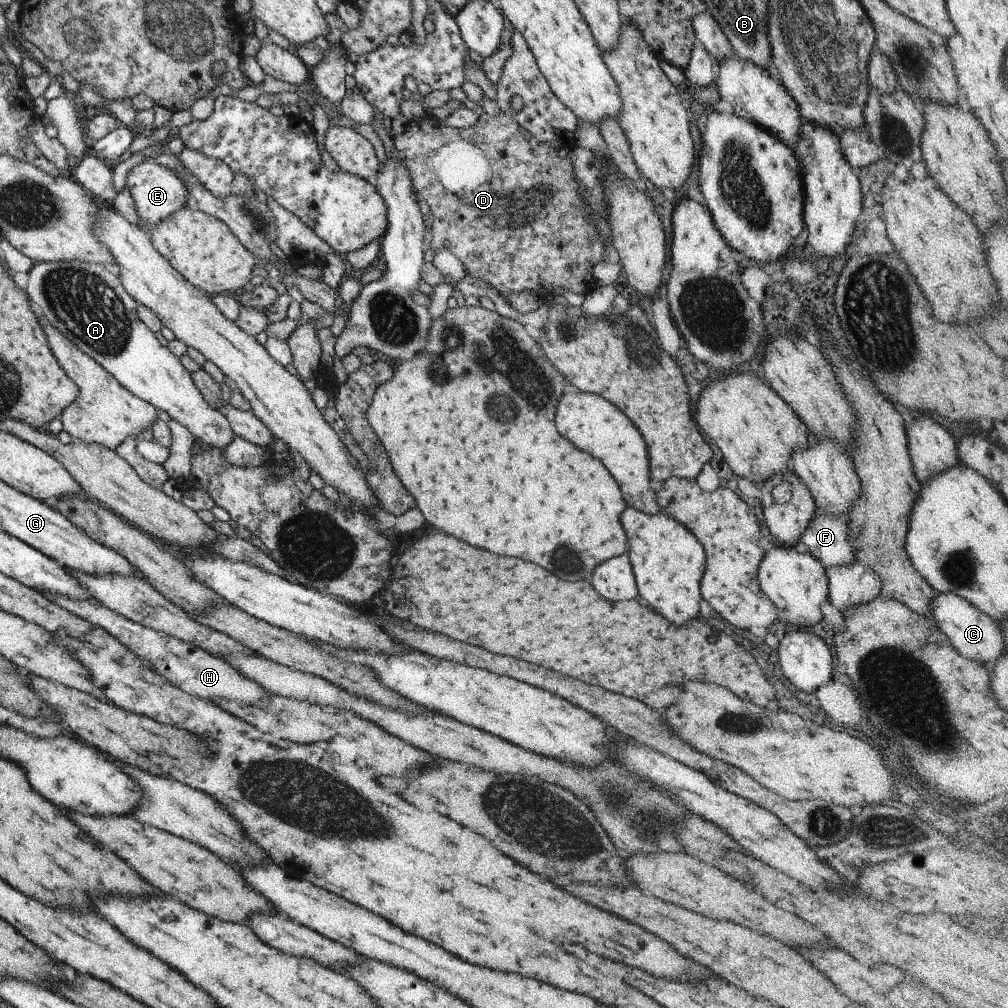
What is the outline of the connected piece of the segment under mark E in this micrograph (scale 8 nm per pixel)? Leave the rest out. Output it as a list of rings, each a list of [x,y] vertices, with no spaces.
[[[151,159],[141,161],[126,174],[125,187],[128,188],[139,223],[144,228],[150,228],[167,218],[172,212],[190,204],[186,186],[180,181],[171,169],[166,166],[154,164]]]

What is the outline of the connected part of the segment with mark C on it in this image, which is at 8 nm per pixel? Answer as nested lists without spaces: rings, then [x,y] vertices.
[[[935,592],[930,602],[930,616],[951,646],[965,658],[988,666],[1004,652],[1002,634],[997,624],[986,614],[979,612],[968,600],[952,592]]]

